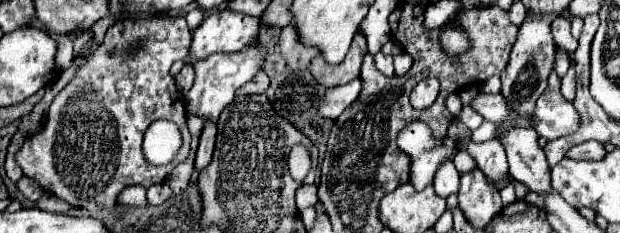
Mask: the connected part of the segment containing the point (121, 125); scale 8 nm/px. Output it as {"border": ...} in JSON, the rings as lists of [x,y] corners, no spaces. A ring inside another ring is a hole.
{"border":[[[184,17],[126,19],[126,21],[120,21],[120,23],[112,25],[112,27],[106,31],[106,39],[104,39],[104,43],[100,45],[100,49],[96,49],[92,55],[86,57],[86,63],[78,69],[76,77],[74,77],[74,79],[72,79],[72,81],[70,81],[70,83],[68,83],[68,85],[66,85],[66,87],[56,95],[56,99],[54,99],[52,105],[50,105],[48,117],[46,117],[46,121],[44,121],[44,127],[42,127],[36,135],[28,137],[28,139],[24,141],[24,145],[22,145],[22,149],[16,153],[16,161],[18,161],[18,165],[22,167],[24,175],[30,177],[30,179],[34,179],[34,181],[44,189],[44,191],[48,191],[48,193],[56,195],[58,199],[70,203],[72,207],[82,207],[82,209],[90,209],[90,207],[114,207],[118,195],[120,195],[122,189],[128,187],[128,185],[150,187],[150,185],[156,185],[156,183],[164,183],[166,177],[170,175],[170,171],[172,171],[178,163],[182,163],[182,161],[186,159],[188,151],[190,151],[190,133],[188,133],[188,127],[186,127],[184,97],[182,97],[182,93],[178,93],[178,89],[176,89],[176,85],[174,85],[174,79],[170,77],[170,65],[172,65],[176,59],[186,59],[186,57],[188,57],[190,37],[192,37],[192,35],[190,35],[190,31],[188,31],[188,25],[186,25],[186,19],[184,19]],[[134,41],[136,41],[136,43],[140,41],[140,43],[142,43],[142,49],[138,49],[138,51],[130,51],[130,47],[134,45]],[[158,119],[168,119],[168,121],[176,123],[176,127],[178,127],[180,133],[182,133],[184,143],[182,143],[182,147],[180,147],[180,155],[176,155],[168,165],[162,165],[162,167],[154,167],[154,169],[152,169],[152,163],[148,163],[146,157],[144,157],[144,153],[142,153],[142,139],[144,139],[144,133],[146,133],[146,129],[150,127],[150,123],[152,123],[152,121],[158,121]]]}

